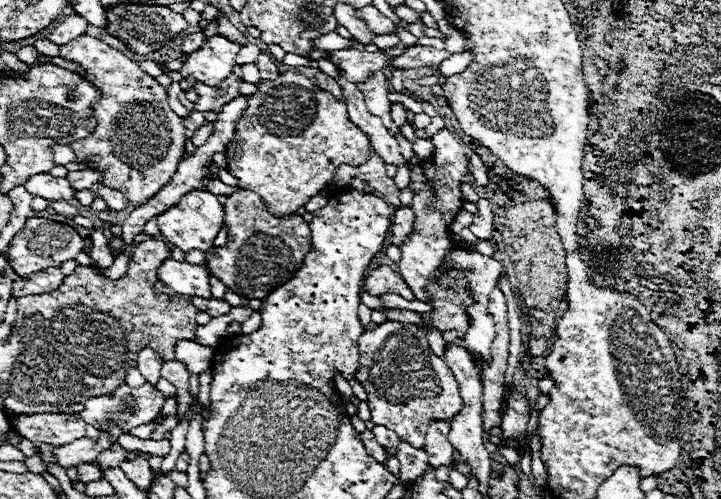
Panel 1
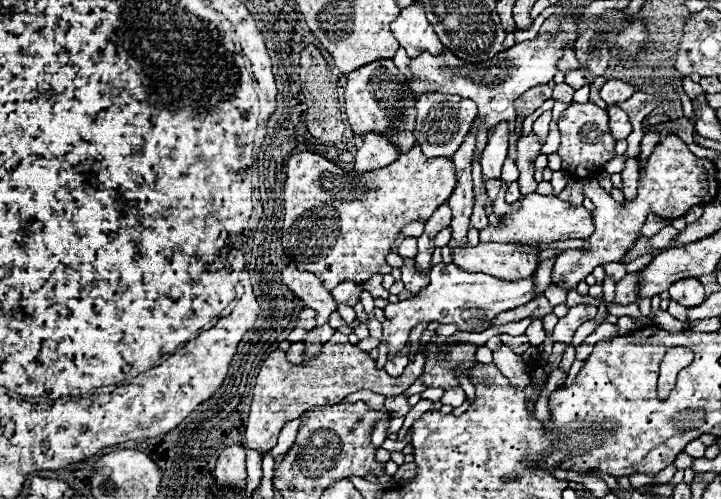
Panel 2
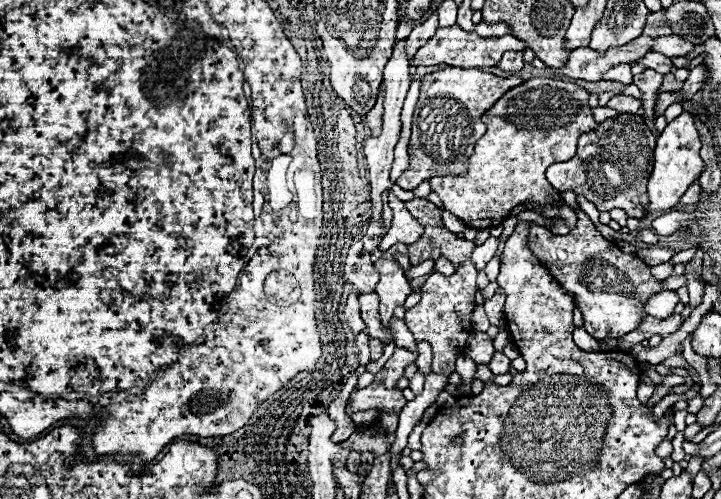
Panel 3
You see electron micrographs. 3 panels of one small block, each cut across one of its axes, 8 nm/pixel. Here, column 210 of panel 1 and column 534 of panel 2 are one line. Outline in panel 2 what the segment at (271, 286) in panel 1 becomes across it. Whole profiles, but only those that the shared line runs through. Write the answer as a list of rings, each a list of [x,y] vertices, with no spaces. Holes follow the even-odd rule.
[[[478,244],[452,248],[454,264],[468,272],[484,272],[500,280],[524,280],[536,274],[538,252],[526,244]]]

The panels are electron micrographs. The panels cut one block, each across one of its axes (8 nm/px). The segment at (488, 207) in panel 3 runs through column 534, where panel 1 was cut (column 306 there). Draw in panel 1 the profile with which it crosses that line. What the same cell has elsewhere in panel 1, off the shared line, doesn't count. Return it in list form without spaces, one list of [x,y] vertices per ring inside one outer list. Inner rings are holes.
[[[292,70],[282,72],[274,82],[258,84],[258,92],[250,96],[248,108],[238,122],[234,140],[226,148],[228,172],[238,178],[238,186],[242,190],[252,190],[262,196],[270,214],[274,216],[294,214],[332,180],[334,170],[340,164],[360,166],[370,158],[370,152],[370,140],[354,122],[350,122],[346,104],[334,96],[328,96],[326,104],[326,92],[314,88],[306,76]]]

